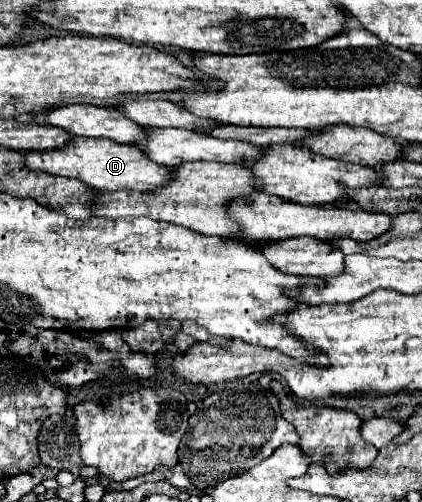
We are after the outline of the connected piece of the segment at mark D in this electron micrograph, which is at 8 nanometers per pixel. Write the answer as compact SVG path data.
M74 136L66 148L52 152L30 152L26 154L28 168L36 168L48 174L66 176L82 180L84 184L96 190L140 190L150 192L162 188L172 178L172 168L164 168L162 164L152 164L136 144L118 144L114 140L104 138L78 138Z

